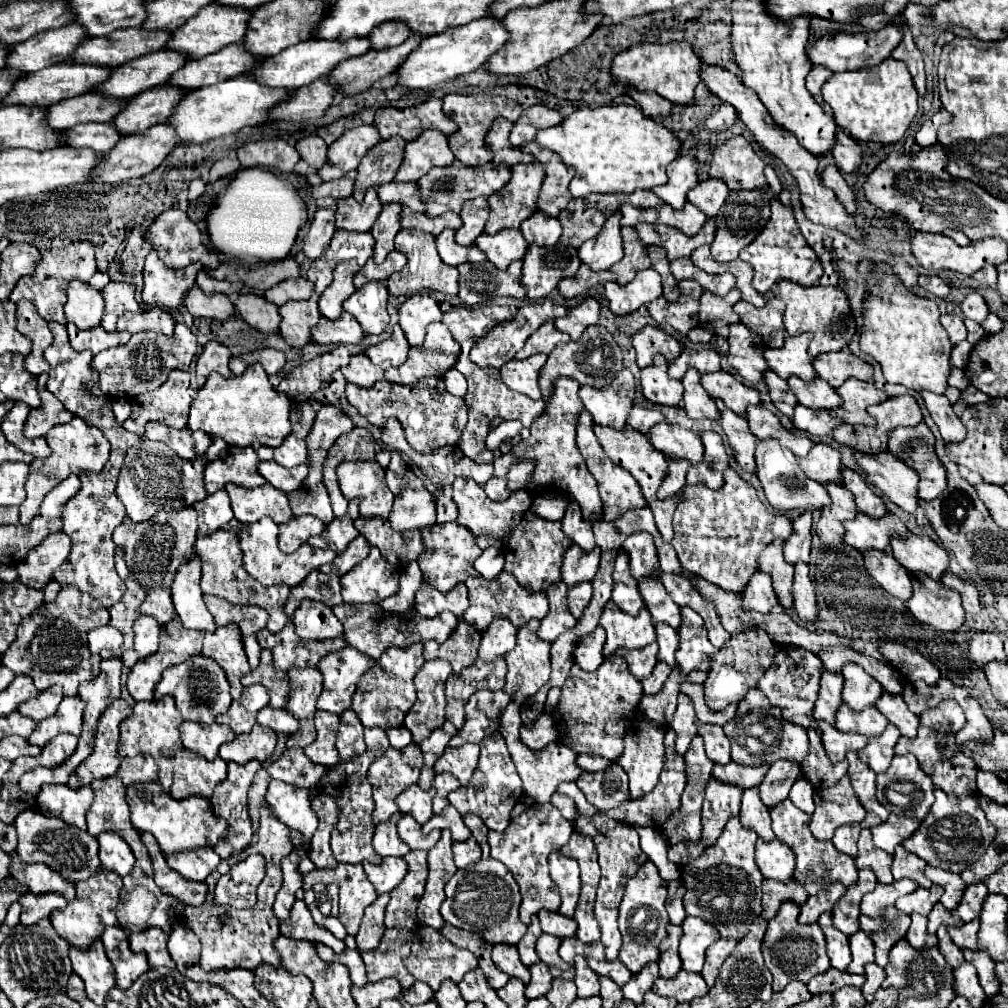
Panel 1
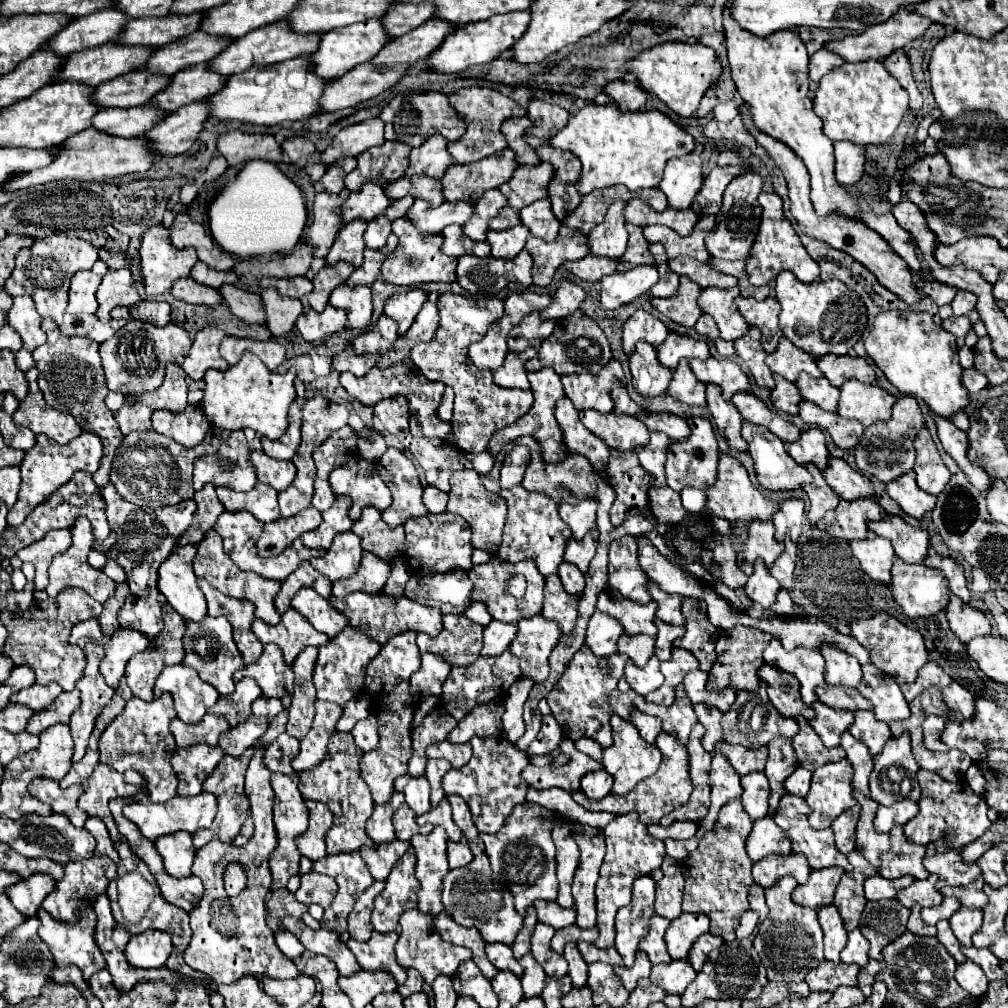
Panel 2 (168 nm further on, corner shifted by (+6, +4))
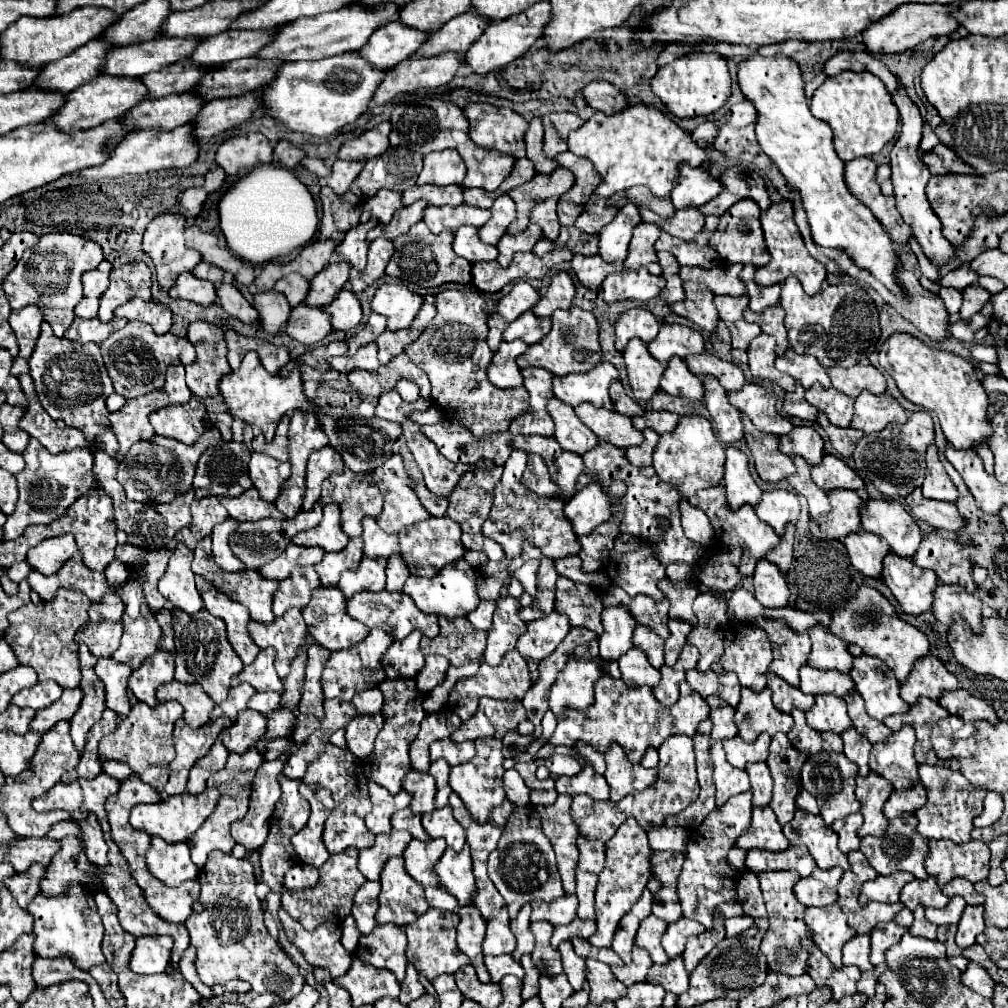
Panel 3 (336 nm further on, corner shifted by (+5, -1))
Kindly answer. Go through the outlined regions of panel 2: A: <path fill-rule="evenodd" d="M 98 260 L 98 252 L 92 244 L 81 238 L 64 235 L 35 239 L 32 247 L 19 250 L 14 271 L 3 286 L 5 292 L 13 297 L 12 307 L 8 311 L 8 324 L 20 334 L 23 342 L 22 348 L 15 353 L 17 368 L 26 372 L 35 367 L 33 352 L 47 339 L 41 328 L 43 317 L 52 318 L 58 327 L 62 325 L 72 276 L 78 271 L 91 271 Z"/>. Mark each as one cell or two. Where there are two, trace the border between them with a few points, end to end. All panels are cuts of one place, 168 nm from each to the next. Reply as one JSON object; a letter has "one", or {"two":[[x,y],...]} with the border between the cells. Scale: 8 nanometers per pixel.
{"A":{"two":[[13,297],[27,293],[33,300],[35,309],[43,316]]}}

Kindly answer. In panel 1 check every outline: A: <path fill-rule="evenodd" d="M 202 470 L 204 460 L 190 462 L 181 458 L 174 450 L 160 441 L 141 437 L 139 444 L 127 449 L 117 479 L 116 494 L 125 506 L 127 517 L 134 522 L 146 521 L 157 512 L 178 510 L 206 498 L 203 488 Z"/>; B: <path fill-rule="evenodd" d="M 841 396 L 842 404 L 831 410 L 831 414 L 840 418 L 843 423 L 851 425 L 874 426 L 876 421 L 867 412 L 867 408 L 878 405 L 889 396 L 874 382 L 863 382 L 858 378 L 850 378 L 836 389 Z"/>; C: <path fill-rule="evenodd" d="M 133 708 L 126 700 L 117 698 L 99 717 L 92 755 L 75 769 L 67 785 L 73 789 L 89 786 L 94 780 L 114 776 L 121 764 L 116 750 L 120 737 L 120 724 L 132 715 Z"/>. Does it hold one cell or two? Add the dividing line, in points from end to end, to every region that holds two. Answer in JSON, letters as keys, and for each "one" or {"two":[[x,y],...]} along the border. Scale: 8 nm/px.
{"A":"one","B":"one","C":"one"}

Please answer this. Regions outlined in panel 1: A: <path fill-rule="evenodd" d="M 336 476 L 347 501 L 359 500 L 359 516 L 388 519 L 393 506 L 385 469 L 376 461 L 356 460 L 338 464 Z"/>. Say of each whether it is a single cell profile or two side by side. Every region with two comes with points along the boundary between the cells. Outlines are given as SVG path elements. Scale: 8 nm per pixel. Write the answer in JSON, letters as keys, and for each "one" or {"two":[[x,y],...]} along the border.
{"A":"one"}

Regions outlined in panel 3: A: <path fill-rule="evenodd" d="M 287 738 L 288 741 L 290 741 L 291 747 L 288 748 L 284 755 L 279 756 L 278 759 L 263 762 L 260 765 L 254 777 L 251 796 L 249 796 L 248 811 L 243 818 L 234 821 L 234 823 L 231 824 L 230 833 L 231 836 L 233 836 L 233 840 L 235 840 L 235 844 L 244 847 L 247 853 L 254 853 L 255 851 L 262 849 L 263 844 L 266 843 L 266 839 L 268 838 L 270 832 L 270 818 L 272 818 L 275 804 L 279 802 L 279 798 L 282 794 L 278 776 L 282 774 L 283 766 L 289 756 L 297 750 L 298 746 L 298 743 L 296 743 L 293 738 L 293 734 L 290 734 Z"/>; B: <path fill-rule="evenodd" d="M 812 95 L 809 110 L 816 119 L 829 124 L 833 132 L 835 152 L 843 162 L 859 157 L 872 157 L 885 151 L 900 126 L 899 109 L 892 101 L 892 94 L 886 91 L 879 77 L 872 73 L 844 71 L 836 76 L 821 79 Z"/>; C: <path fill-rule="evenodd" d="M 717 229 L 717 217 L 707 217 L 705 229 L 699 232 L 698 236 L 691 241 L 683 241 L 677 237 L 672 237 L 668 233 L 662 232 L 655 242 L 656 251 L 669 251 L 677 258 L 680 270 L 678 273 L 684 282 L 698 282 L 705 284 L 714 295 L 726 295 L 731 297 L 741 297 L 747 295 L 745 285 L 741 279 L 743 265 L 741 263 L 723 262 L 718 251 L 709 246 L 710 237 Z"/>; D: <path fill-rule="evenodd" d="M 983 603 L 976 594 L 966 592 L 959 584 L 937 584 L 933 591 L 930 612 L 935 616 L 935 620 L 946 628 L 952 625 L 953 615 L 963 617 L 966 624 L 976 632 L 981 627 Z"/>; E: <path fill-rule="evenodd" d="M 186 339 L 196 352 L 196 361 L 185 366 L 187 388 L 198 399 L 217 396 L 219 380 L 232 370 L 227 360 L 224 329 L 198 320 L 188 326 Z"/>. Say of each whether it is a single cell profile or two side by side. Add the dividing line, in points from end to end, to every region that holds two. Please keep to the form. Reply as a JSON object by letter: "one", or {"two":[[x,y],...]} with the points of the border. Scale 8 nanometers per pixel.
{"A":"one","B":"one","C":{"two":[[723,262],[711,268],[688,265],[680,266]]},"D":"one","E":"one"}

